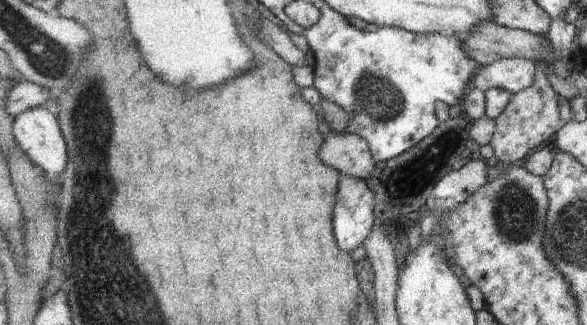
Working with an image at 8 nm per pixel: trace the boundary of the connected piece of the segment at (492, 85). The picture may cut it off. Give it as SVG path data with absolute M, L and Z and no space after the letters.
M504 58L487 66L481 65L472 76L471 86L481 92L503 89L512 95L534 83L536 62L526 58Z

